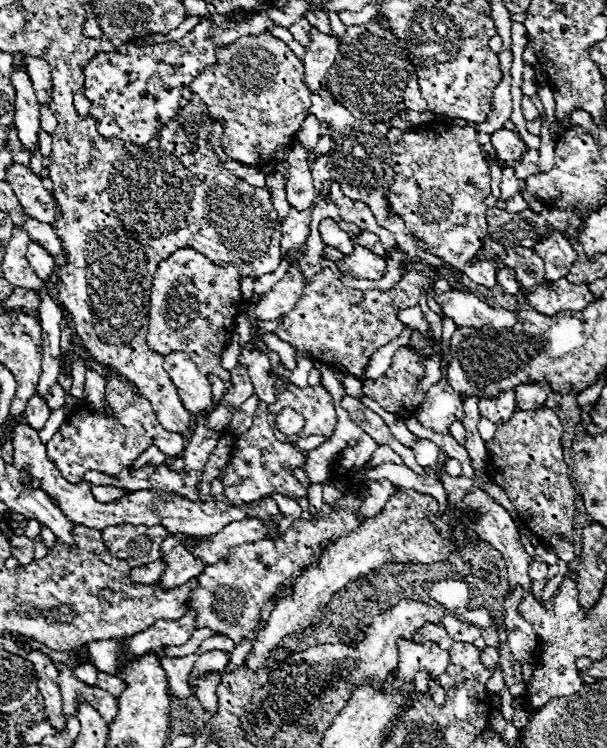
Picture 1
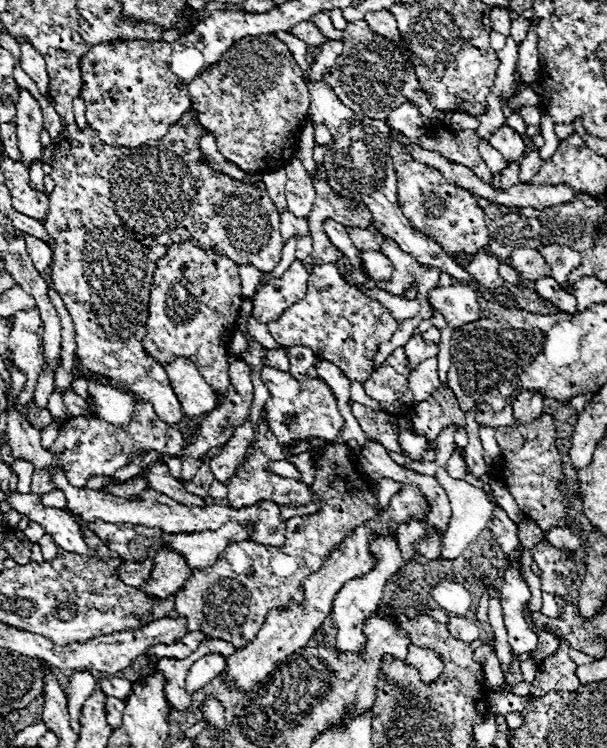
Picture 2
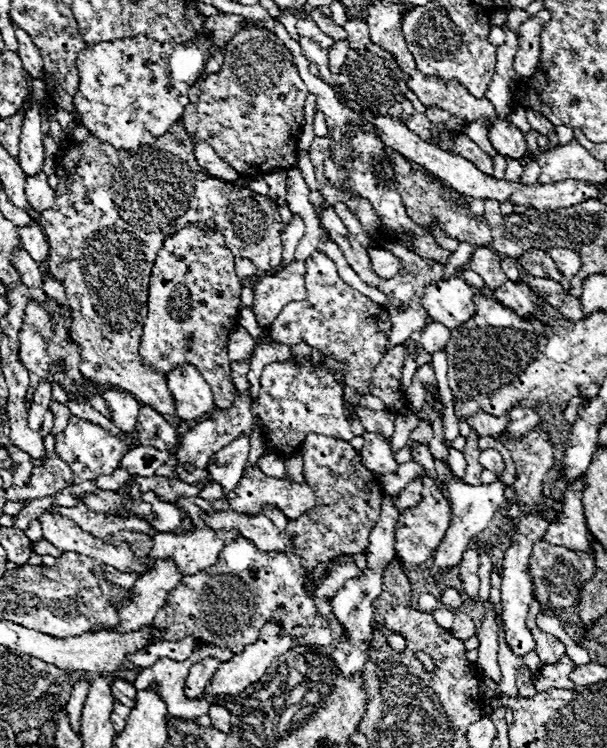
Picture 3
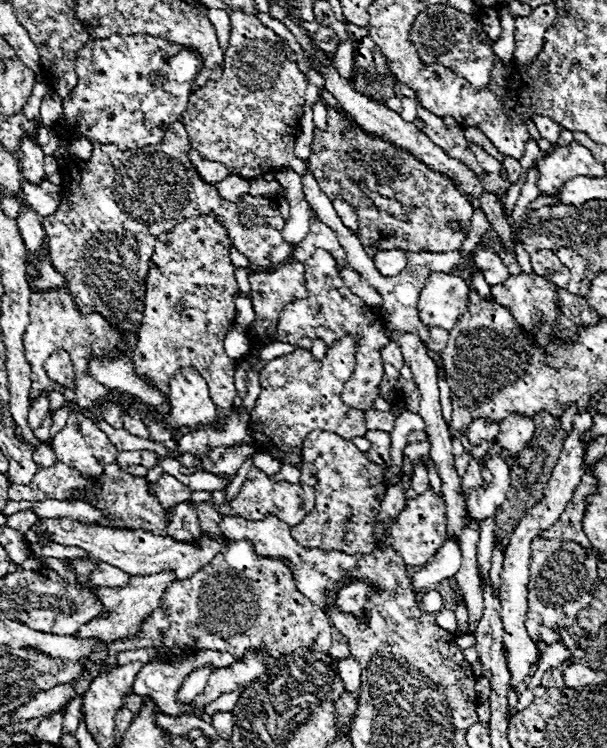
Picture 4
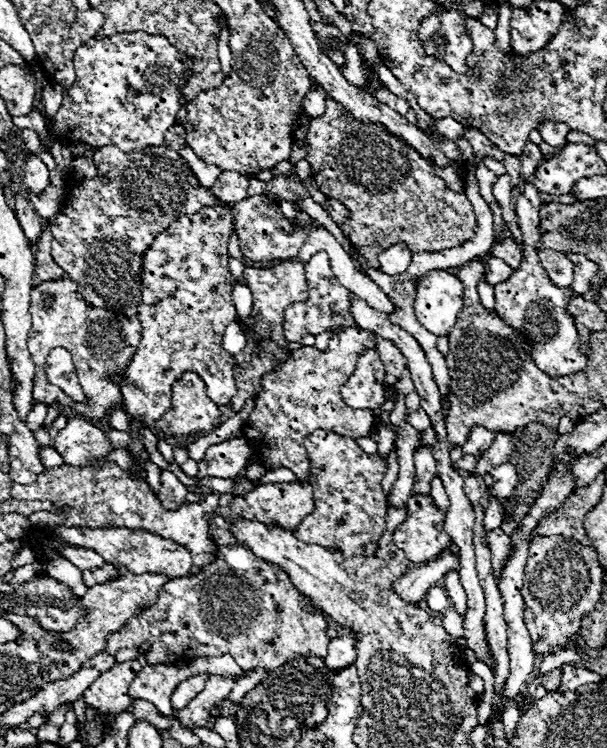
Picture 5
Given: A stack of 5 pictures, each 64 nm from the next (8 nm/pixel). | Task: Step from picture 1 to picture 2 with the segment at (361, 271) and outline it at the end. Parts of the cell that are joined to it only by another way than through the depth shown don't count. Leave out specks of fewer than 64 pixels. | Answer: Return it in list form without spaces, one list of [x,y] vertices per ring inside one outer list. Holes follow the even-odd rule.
[[[360,250],[360,258],[362,258],[362,266],[364,266],[366,274],[376,278],[376,280],[388,280],[394,272],[392,262],[382,252]]]

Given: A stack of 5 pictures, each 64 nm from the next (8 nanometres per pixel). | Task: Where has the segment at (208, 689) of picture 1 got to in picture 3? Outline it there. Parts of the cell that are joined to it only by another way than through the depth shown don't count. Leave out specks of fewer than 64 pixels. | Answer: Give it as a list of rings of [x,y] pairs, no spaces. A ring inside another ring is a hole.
[[[212,704],[210,710],[208,710],[208,716],[210,716],[210,726],[212,726],[212,728],[216,728],[216,730],[220,730],[220,732],[230,732],[230,728],[232,728],[230,716],[232,716],[232,714],[230,714],[226,708]]]

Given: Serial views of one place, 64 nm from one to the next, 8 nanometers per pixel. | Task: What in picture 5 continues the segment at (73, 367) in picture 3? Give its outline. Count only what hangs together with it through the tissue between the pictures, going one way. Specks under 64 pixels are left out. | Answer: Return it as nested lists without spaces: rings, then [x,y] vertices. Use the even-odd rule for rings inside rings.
[[[68,274],[62,276],[62,280],[56,282],[44,282],[34,288],[32,292],[32,302],[30,302],[30,314],[32,314],[32,328],[28,336],[28,350],[34,360],[36,372],[34,372],[34,400],[52,404],[54,400],[62,408],[72,408],[76,414],[84,416],[86,420],[104,420],[108,410],[112,406],[122,406],[122,394],[116,384],[110,384],[106,380],[106,374],[118,370],[126,370],[128,362],[132,360],[138,344],[140,344],[140,334],[142,326],[136,316],[126,318],[126,316],[114,316],[112,312],[104,308],[90,308],[80,300],[76,292],[76,284],[68,278]],[[44,294],[54,296],[54,306],[44,308]],[[52,348],[66,348],[76,364],[76,374],[82,384],[82,390],[88,398],[88,402],[74,402],[62,388],[54,386],[48,382],[44,364],[46,356]]]

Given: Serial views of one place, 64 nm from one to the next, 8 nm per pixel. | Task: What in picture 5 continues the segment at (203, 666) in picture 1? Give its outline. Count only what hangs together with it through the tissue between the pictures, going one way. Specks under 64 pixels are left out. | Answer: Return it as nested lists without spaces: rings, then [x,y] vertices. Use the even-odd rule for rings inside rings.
[[[196,674],[196,676],[190,676],[188,680],[184,680],[178,688],[176,688],[176,692],[172,694],[172,708],[174,710],[182,710],[184,706],[188,706],[188,702],[196,696],[196,694],[200,694],[202,690],[204,690],[204,686],[206,686],[206,680],[208,680],[208,674]]]

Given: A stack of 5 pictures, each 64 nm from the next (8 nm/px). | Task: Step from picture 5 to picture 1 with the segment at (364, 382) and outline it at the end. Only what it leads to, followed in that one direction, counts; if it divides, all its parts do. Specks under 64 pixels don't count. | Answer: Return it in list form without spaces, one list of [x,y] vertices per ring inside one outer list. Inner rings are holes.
[[[322,270],[304,286],[298,306],[294,306],[278,326],[276,334],[280,340],[294,348],[308,352],[316,362],[332,364],[344,374],[362,376],[374,350],[396,340],[406,324],[398,320],[398,310],[418,306],[424,286],[430,282],[428,276],[418,270],[410,270],[390,290],[356,290],[342,284],[342,280],[330,270]]]

